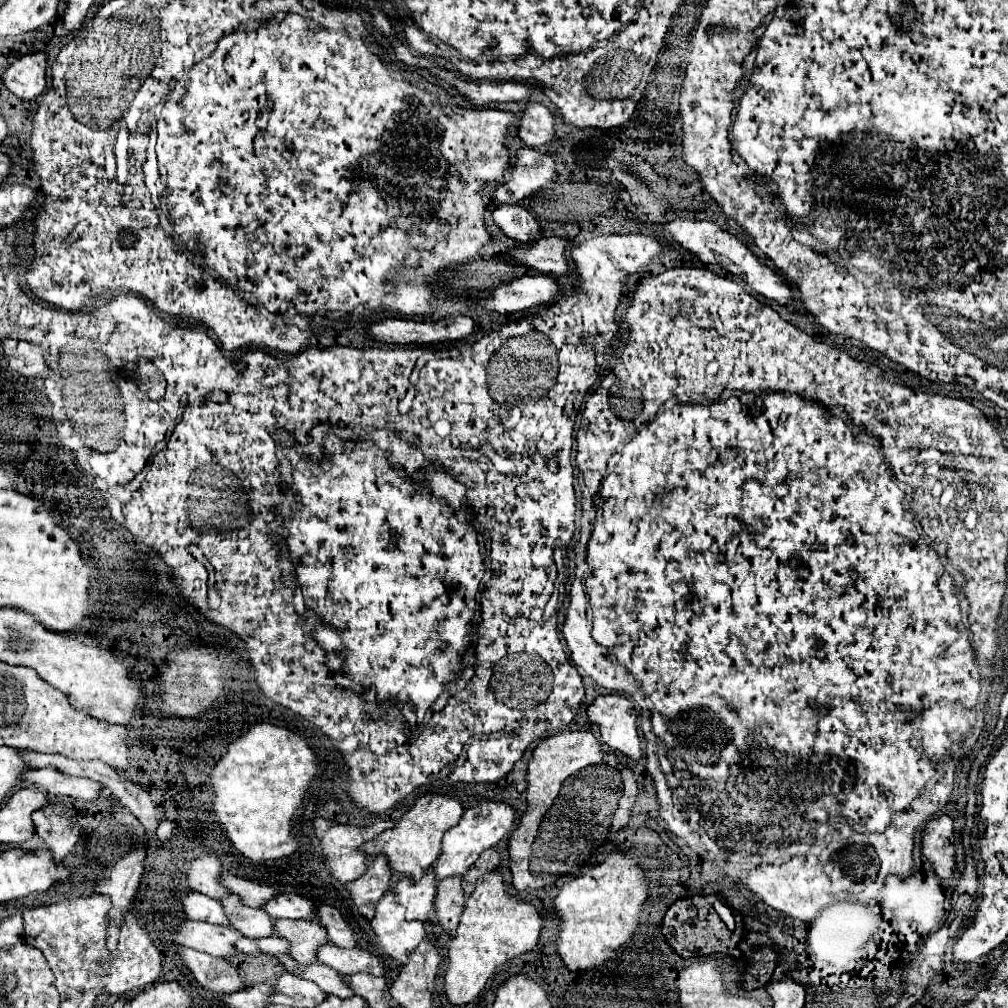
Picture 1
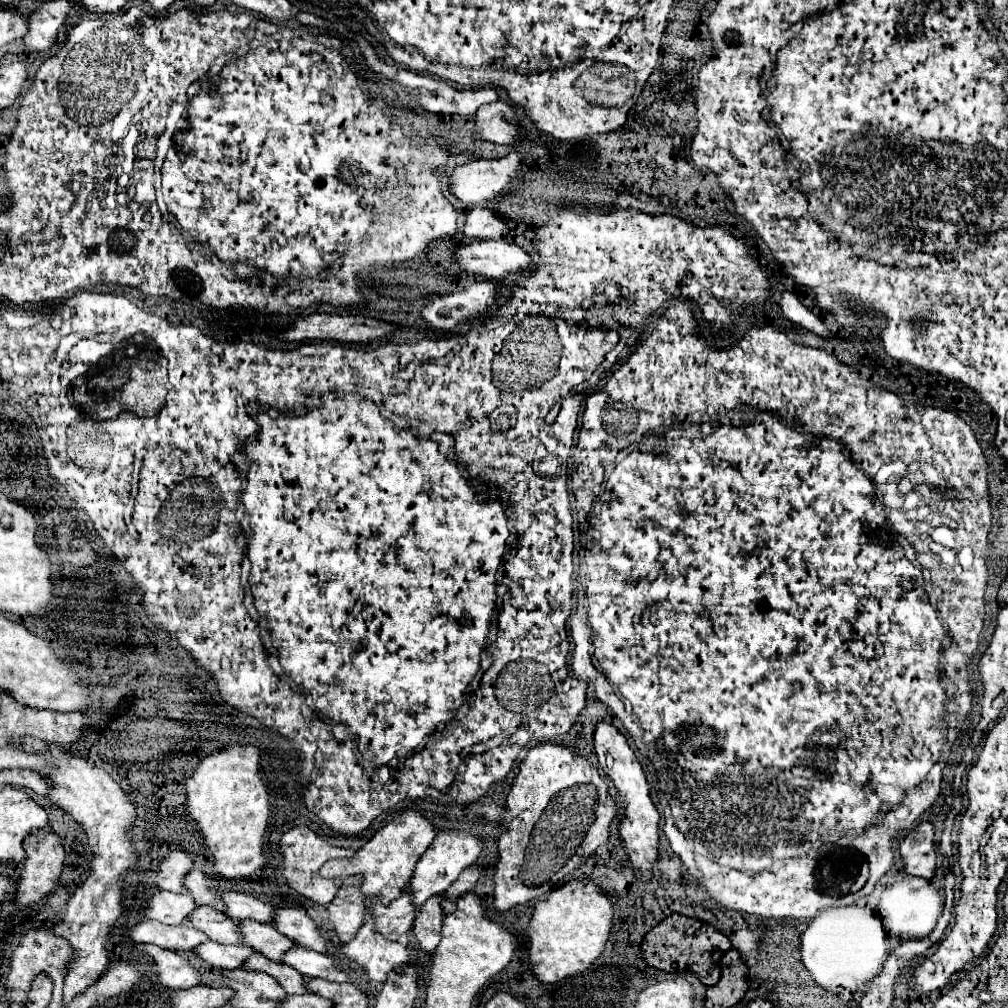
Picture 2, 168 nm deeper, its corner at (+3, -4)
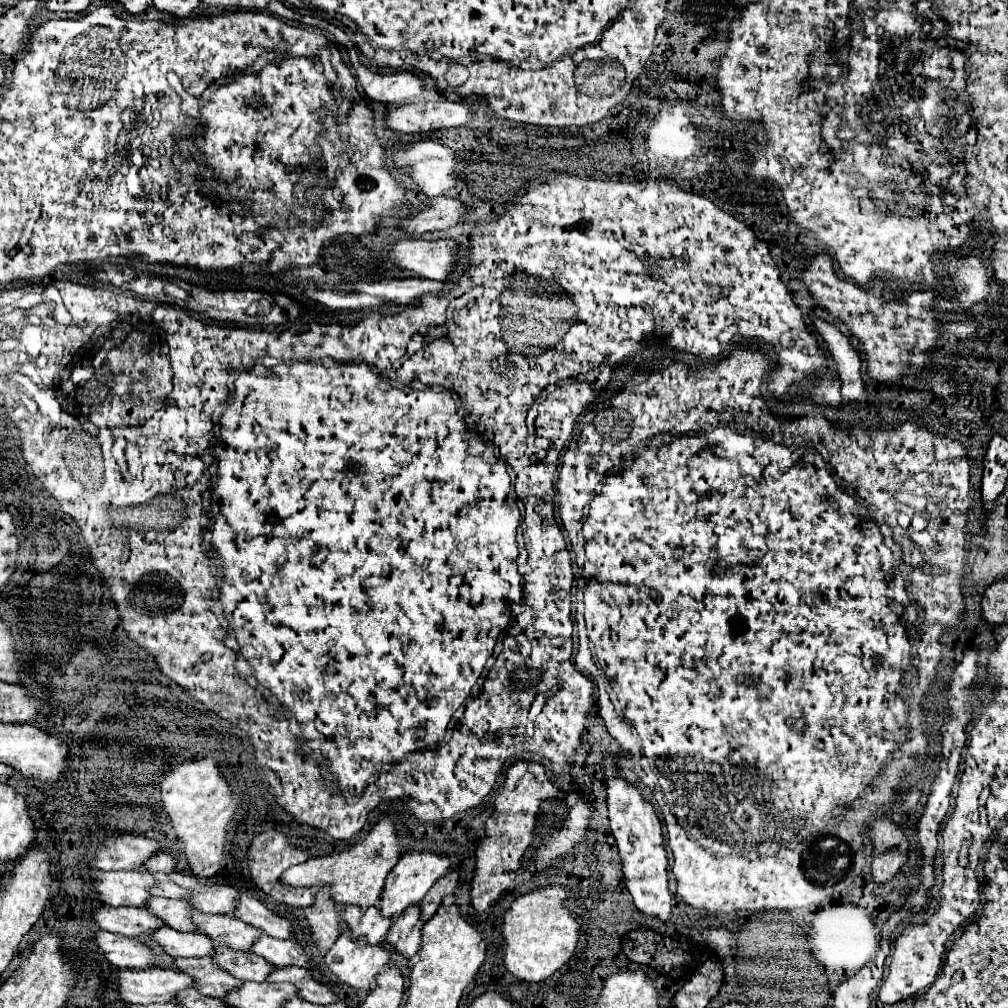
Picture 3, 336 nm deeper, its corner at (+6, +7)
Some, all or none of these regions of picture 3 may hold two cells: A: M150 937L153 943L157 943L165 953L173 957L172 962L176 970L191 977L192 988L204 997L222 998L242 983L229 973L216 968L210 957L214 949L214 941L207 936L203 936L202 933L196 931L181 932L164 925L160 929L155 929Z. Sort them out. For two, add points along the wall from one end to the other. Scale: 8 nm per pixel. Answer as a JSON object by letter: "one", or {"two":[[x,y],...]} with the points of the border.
{"A":{"two":[[209,956],[191,957],[173,958]]}}

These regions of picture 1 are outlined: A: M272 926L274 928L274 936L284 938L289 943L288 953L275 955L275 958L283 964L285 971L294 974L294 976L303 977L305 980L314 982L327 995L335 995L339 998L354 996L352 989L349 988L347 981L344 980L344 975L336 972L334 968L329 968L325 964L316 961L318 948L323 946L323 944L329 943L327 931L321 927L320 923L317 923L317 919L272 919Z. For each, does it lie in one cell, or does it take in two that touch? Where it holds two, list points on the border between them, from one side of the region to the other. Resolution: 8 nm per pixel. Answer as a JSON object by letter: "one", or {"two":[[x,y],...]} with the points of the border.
{"A":{"two":[[287,953],[299,963],[307,964],[315,961]]}}

